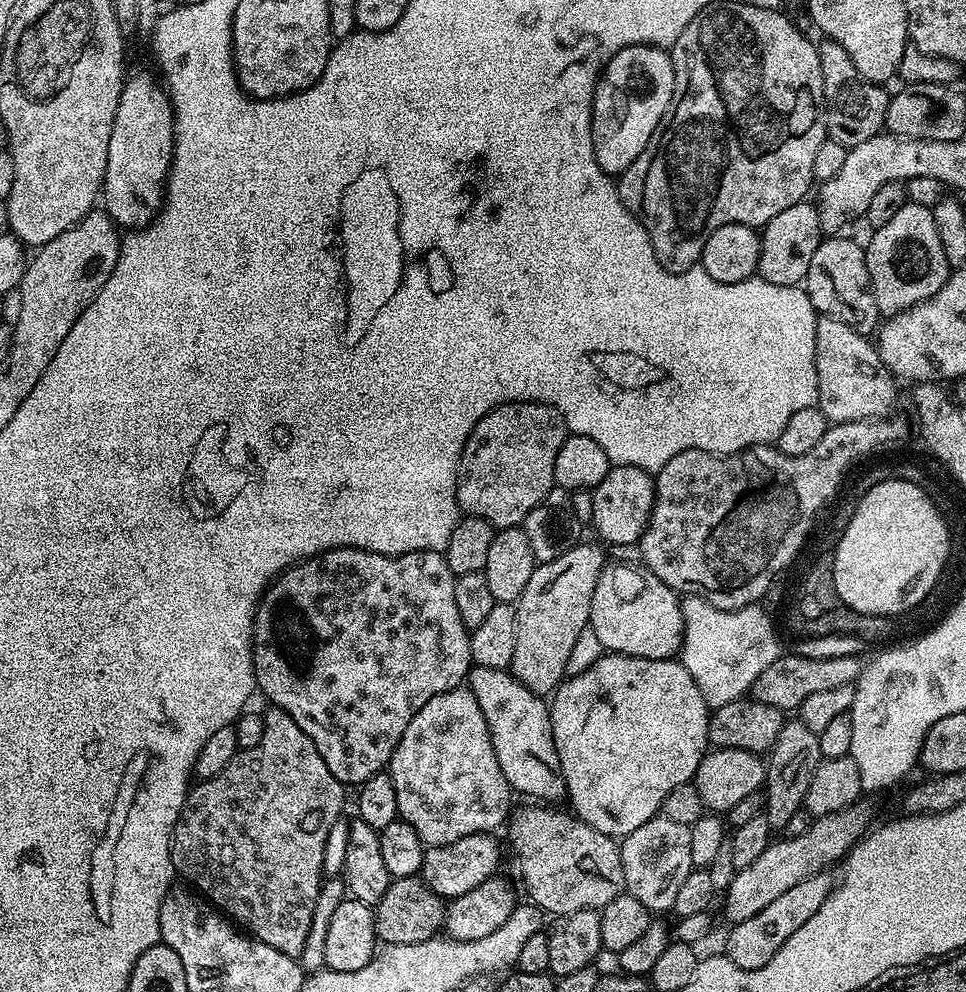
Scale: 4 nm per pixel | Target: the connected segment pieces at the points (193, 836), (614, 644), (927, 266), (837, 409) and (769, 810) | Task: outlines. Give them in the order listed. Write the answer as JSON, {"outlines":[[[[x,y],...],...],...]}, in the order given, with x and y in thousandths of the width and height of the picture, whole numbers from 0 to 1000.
{"outlines":[[[[277,712],[277,715],[275,715],[275,716],[274,716],[274,715],[272,715],[272,718],[271,718],[271,721],[272,721],[272,723],[273,723],[273,735],[272,735],[272,736],[271,736],[271,744],[270,744],[270,745],[269,745],[269,747],[268,747],[268,748],[267,748],[267,752],[259,752],[259,753],[258,753],[258,754],[255,754],[255,755],[252,755],[252,756],[248,756],[248,757],[245,757],[245,759],[244,759],[244,763],[243,763],[243,764],[242,764],[242,765],[240,765],[240,767],[239,767],[239,768],[237,768],[237,769],[236,769],[236,771],[235,771],[235,772],[234,772],[234,776],[230,776],[230,780],[222,780],[222,784],[217,784],[217,785],[216,785],[216,786],[207,786],[207,787],[206,787],[206,789],[204,789],[204,791],[205,791],[205,792],[204,792],[204,794],[203,794],[203,791],[202,791],[202,793],[200,793],[200,794],[199,794],[199,795],[198,795],[198,797],[196,797],[196,800],[195,800],[195,803],[194,803],[194,804],[193,804],[193,808],[192,808],[192,809],[190,809],[190,811],[189,811],[189,813],[188,813],[188,821],[187,821],[187,822],[186,822],[186,824],[185,824],[185,825],[184,825],[184,829],[183,829],[183,830],[182,830],[182,832],[181,832],[181,833],[180,833],[180,837],[179,837],[179,838],[178,838],[178,873],[179,873],[179,876],[180,876],[180,879],[181,879],[181,882],[182,882],[182,883],[183,883],[183,884],[185,884],[185,886],[186,886],[186,883],[187,883],[187,885],[188,885],[188,886],[190,886],[190,887],[192,887],[192,888],[190,888],[190,887],[187,887],[187,888],[189,888],[189,890],[190,890],[190,891],[192,891],[192,892],[195,892],[195,893],[198,893],[198,894],[199,894],[199,895],[200,895],[200,896],[202,896],[202,898],[203,898],[203,899],[204,899],[204,900],[206,900],[206,902],[207,902],[207,903],[208,903],[208,904],[210,904],[210,906],[211,906],[211,907],[212,907],[212,908],[215,908],[215,909],[218,909],[218,910],[219,910],[219,911],[220,911],[220,912],[223,912],[223,914],[224,914],[224,915],[225,915],[225,916],[227,916],[227,918],[228,918],[228,919],[229,919],[229,920],[231,920],[231,922],[232,922],[232,923],[233,923],[233,924],[235,924],[235,926],[236,926],[236,927],[237,927],[237,928],[240,928],[240,929],[243,929],[243,930],[244,930],[244,931],[245,931],[245,932],[247,932],[247,934],[248,934],[248,935],[249,935],[249,936],[252,936],[252,939],[253,939],[253,940],[254,940],[254,941],[257,941],[257,942],[260,942],[260,943],[261,943],[261,944],[262,944],[262,945],[264,945],[264,947],[267,947],[267,948],[270,948],[270,949],[271,949],[271,950],[275,950],[275,954],[284,954],[284,958],[292,958],[292,962],[296,962],[296,963],[297,963],[297,964],[305,964],[305,965],[310,965],[310,962],[311,962],[311,959],[312,959],[312,958],[313,958],[313,954],[314,954],[314,952],[315,952],[315,951],[316,951],[316,950],[317,950],[317,942],[321,942],[321,925],[325,925],[325,909],[329,909],[329,901],[330,901],[330,900],[331,900],[331,893],[332,893],[332,891],[334,891],[334,890],[335,890],[335,888],[336,888],[336,886],[337,886],[337,884],[336,884],[336,882],[335,882],[335,874],[334,874],[334,873],[333,873],[333,861],[334,861],[334,860],[335,860],[335,858],[336,858],[336,857],[337,857],[337,841],[342,841],[342,833],[346,833],[346,829],[347,829],[347,828],[348,828],[348,827],[350,827],[350,826],[353,826],[353,823],[354,823],[354,820],[355,820],[355,819],[352,819],[352,818],[354,818],[354,817],[355,817],[355,815],[356,815],[356,798],[358,798],[358,794],[357,794],[357,791],[354,791],[354,790],[352,790],[352,789],[351,789],[351,788],[350,788],[350,784],[346,784],[346,780],[342,780],[342,772],[337,772],[337,768],[333,768],[333,760],[329,760],[329,752],[325,752],[325,748],[321,748],[321,744],[320,744],[320,743],[319,743],[319,741],[317,741],[317,739],[315,739],[315,737],[314,737],[314,736],[313,736],[313,732],[308,732],[308,728],[304,728],[304,724],[300,724],[300,720],[296,720],[296,719],[295,719],[295,718],[294,718],[294,717],[293,717],[293,716],[291,716],[291,714],[287,714],[287,713],[285,713],[285,712]]],[[[650,567],[638,568],[642,569],[630,568],[625,572],[619,583],[619,591],[615,591],[617,608],[611,611],[611,630],[619,641],[619,647],[623,647],[623,651],[634,659],[678,665],[697,664],[703,658],[710,636],[704,614],[705,602],[670,573],[646,569]]],[[[943,204],[936,206],[934,212],[930,212],[921,224],[917,224],[917,228],[906,231],[902,237],[903,243],[896,246],[899,271],[912,320],[929,319],[950,304],[962,302],[981,283],[983,267],[979,264],[979,256],[975,256],[975,244],[971,240],[971,228],[967,224],[965,211]]],[[[849,319],[845,325],[846,408],[861,427],[910,423],[924,418],[929,380],[913,365],[908,348],[893,335],[886,335],[867,321]]],[[[827,724],[813,725],[810,736],[805,736],[805,744],[801,744],[801,752],[793,762],[793,822],[800,837],[810,837],[814,829],[818,829],[818,824],[831,816],[834,796],[839,796],[839,784],[843,784],[843,776],[850,765],[848,741],[834,736]]]]}

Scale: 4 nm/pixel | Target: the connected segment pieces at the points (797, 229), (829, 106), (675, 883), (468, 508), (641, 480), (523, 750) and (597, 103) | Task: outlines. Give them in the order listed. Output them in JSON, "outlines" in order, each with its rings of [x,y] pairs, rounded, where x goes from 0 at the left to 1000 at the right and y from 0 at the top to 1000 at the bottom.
{"outlines":[[[[829,204],[818,208],[818,212],[801,216],[801,220],[797,220],[797,224],[790,227],[787,234],[786,281],[801,284],[805,288],[831,287],[834,272],[839,272],[839,264],[843,261],[843,252],[847,252],[851,241],[849,211],[844,205],[836,205]]],[[[854,39],[848,45],[849,66],[851,67],[851,91],[853,100],[853,122],[857,128],[856,140],[867,143],[876,150],[888,147],[888,143],[896,143],[896,139],[912,136],[915,120],[921,100],[920,94],[912,86],[894,81],[892,75],[880,63],[880,54],[867,46],[867,42]]],[[[681,821],[673,829],[660,833],[641,848],[646,893],[648,899],[669,913],[673,920],[696,919],[698,905],[710,881],[718,878],[714,865],[714,834],[706,829],[694,829]]],[[[539,405],[536,407],[521,407],[514,411],[509,411],[498,421],[491,429],[487,442],[476,459],[476,469],[472,471],[472,505],[480,520],[490,520],[499,522],[503,527],[509,529],[510,533],[532,532],[541,529],[545,518],[565,502],[565,498],[573,491],[576,483],[573,482],[573,462],[578,462],[578,454],[582,454],[582,446],[590,439],[587,427],[580,420],[580,414],[569,407],[557,407],[554,405]]],[[[635,469],[630,471],[623,486],[619,486],[619,490],[612,493],[612,498],[615,502],[612,531],[617,532],[618,538],[622,540],[620,543],[626,549],[630,548],[629,550],[661,549],[663,542],[671,529],[679,501],[679,486],[674,477],[658,470]]],[[[490,672],[482,692],[491,704],[495,704],[495,712],[499,712],[511,748],[511,761],[516,763],[516,772],[520,772],[520,780],[524,780],[524,788],[531,799],[552,802],[555,808],[583,807],[588,793],[582,780],[582,768],[578,768],[571,720],[564,703],[553,701],[526,675]]],[[[649,44],[621,75],[613,100],[613,146],[615,159],[628,177],[638,179],[669,151],[685,115],[698,95],[696,57],[678,44]]]]}

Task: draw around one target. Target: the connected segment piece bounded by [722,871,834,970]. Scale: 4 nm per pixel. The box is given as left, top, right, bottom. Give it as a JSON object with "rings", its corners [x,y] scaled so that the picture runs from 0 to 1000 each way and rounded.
{"rings":[[[860,878],[843,881],[843,885],[834,885],[834,889],[826,889],[826,893],[814,897],[814,901],[810,901],[801,909],[797,909],[797,913],[793,913],[793,917],[785,917],[785,921],[781,921],[781,925],[772,925],[772,929],[757,932],[753,936],[754,945],[749,948],[748,963],[753,964],[756,970],[760,970],[760,974],[764,974],[768,978],[785,978],[789,974],[793,974],[793,970],[797,970],[797,966],[801,966],[801,962],[807,957],[810,950],[814,950],[814,946],[818,946],[818,942],[822,942],[822,938],[834,933],[834,929],[839,929],[839,925],[843,925],[843,921],[847,921],[847,913],[851,913],[851,909],[855,909],[855,905],[863,894],[861,882]]]}

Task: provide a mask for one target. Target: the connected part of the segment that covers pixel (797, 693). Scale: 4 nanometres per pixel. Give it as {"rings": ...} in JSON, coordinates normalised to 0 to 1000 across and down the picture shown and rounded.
{"rings":[[[808,659],[785,683],[781,683],[777,705],[789,708],[793,712],[801,712],[808,716],[827,715],[839,700],[850,696],[860,696],[863,692],[885,690],[890,682],[891,667],[886,661],[869,661],[867,663],[830,663],[819,659]]]}

